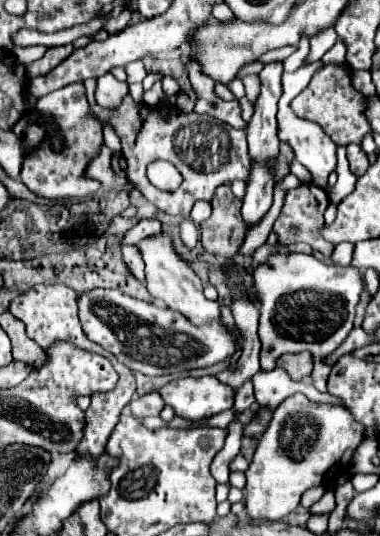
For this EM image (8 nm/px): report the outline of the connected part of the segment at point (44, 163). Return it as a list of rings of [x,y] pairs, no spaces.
[[[73,83],[73,85],[67,85],[59,91],[53,91],[49,95],[41,97],[37,101],[37,109],[47,113],[57,123],[59,131],[65,137],[67,149],[63,153],[55,153],[49,147],[49,139],[45,139],[43,145],[39,147],[39,151],[31,153],[31,157],[27,157],[23,161],[21,181],[35,195],[45,197],[45,199],[85,199],[85,197],[91,197],[93,193],[97,193],[101,189],[101,183],[85,179],[83,173],[85,173],[87,163],[99,153],[99,149],[103,145],[103,133],[101,133],[101,123],[89,115],[89,105],[85,99],[83,83]]]

